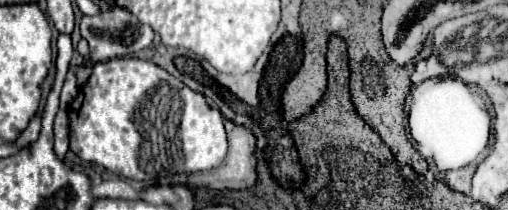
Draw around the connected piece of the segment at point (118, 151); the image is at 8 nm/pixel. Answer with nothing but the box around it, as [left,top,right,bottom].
[70,59,228,181]

